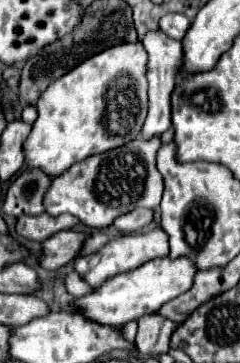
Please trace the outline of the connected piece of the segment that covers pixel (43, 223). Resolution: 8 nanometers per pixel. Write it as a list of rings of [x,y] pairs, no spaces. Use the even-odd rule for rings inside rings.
[[[42,213],[38,217],[30,217],[30,215],[22,215],[16,223],[16,231],[18,235],[22,235],[24,239],[30,241],[46,241],[48,237],[52,237],[58,231],[64,229],[72,229],[74,225],[78,225],[80,221],[74,215],[58,215],[58,217],[50,217],[48,213]]]

